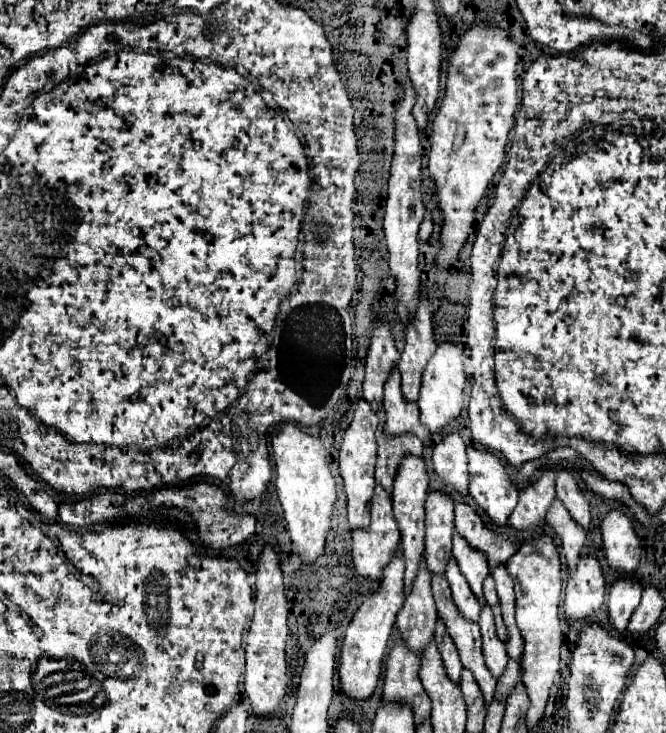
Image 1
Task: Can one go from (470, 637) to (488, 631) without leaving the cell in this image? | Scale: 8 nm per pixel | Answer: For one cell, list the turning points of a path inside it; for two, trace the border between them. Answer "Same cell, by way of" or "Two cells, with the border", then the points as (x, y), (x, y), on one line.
Two cells, with the border (478, 623), (481, 628), (484, 660), (490, 672), (497, 679)

